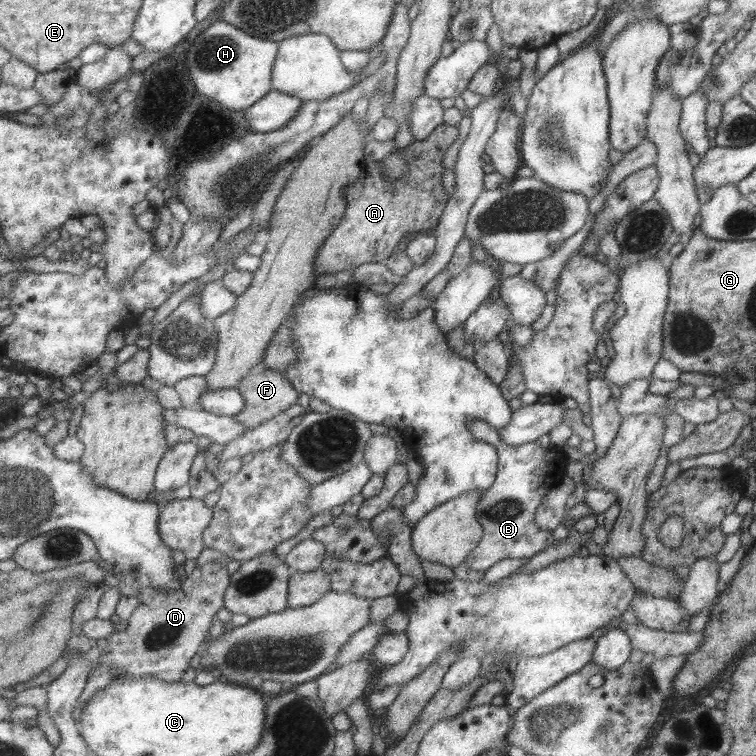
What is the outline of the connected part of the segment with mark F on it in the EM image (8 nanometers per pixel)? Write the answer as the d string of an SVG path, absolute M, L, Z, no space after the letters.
M266 367L247 374L238 389L245 397L246 405L232 418L251 430L275 419L297 403L300 393L292 385L287 372Z

